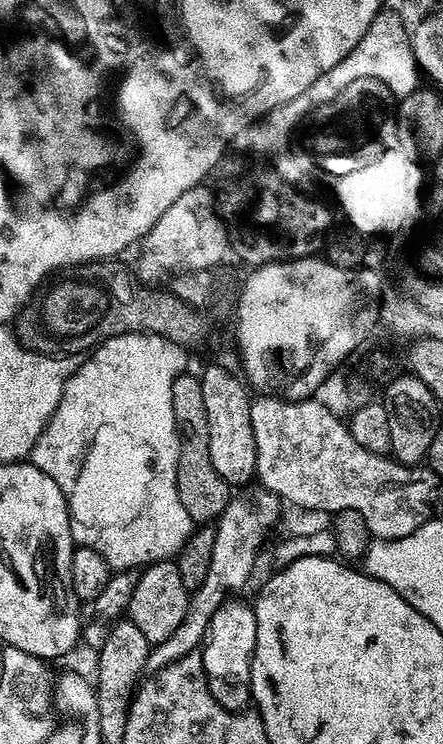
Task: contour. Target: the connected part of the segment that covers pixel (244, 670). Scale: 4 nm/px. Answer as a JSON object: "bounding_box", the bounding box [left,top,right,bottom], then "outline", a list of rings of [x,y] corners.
{"bounding_box":[202,598,256,712],"outline":[[[229,598],[214,610],[202,644],[204,673],[212,697],[226,710],[239,712],[252,700],[252,655],[256,649],[256,610],[251,603]]]}

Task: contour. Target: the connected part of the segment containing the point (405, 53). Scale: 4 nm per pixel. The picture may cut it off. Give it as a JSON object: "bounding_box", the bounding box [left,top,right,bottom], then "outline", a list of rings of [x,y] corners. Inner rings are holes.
{"bounding_box":[315,10,422,101],"outline":[[[381,10],[376,15],[374,22],[370,22],[370,30],[362,34],[362,42],[358,42],[358,46],[354,46],[354,50],[350,50],[350,54],[346,54],[346,58],[342,58],[342,62],[338,62],[338,66],[334,66],[334,70],[330,70],[316,85],[315,93],[321,101],[337,96],[350,82],[358,82],[358,78],[378,78],[378,82],[385,84],[397,98],[417,91],[419,84],[416,83],[422,80],[422,76],[417,69],[408,35],[400,21],[399,11],[388,11]]]}

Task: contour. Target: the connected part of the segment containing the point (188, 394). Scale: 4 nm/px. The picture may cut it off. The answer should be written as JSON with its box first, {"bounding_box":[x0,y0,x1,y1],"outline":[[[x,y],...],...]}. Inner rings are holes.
{"bounding_box":[174,374,234,525],"outline":[[[185,374],[174,382],[174,422],[180,435],[178,498],[182,498],[182,506],[186,506],[186,514],[190,514],[193,525],[211,525],[220,519],[234,492],[222,474],[214,470],[214,462],[210,462],[210,422],[206,419],[199,375]]]}

